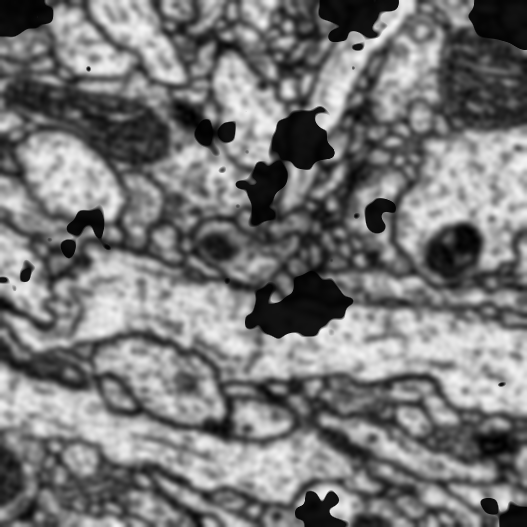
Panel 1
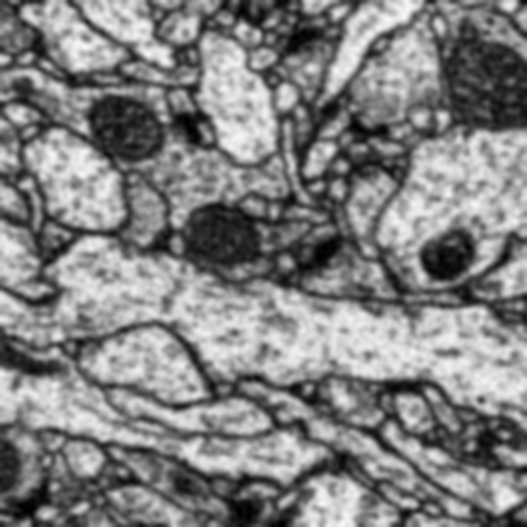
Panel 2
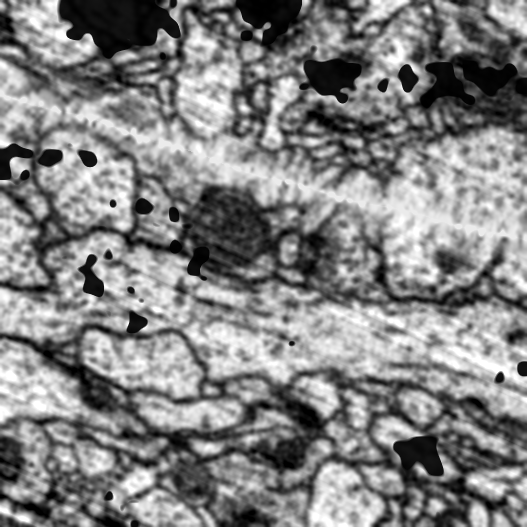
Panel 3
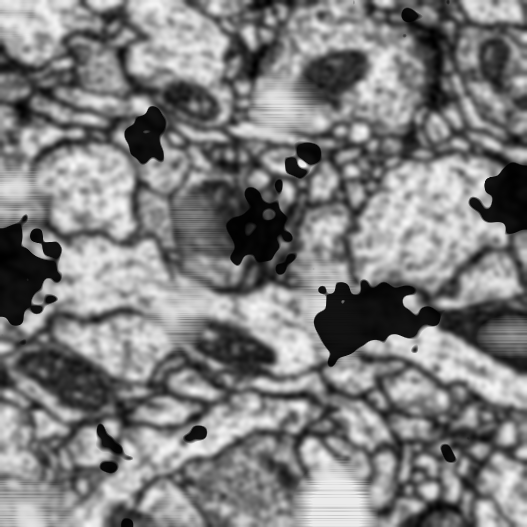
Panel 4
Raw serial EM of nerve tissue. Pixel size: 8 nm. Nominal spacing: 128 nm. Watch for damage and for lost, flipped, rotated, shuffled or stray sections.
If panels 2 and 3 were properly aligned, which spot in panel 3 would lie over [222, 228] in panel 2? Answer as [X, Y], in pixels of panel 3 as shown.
[230, 230]

